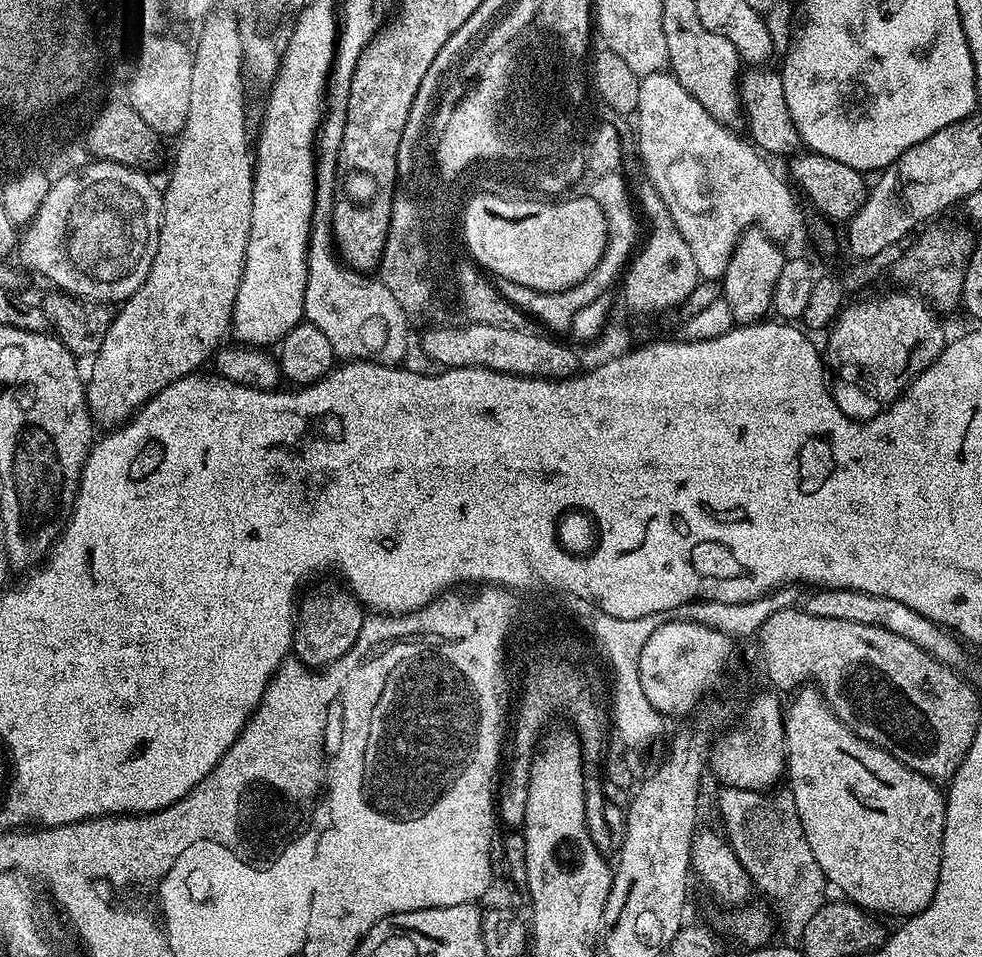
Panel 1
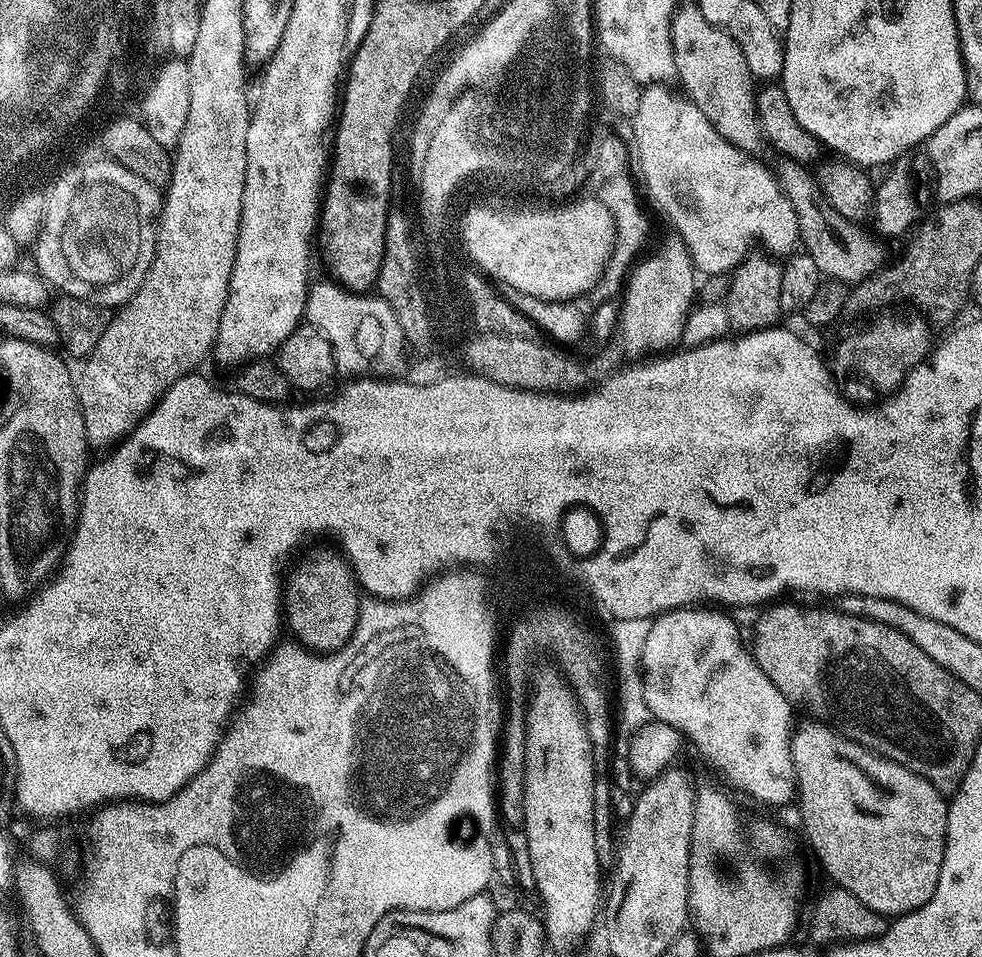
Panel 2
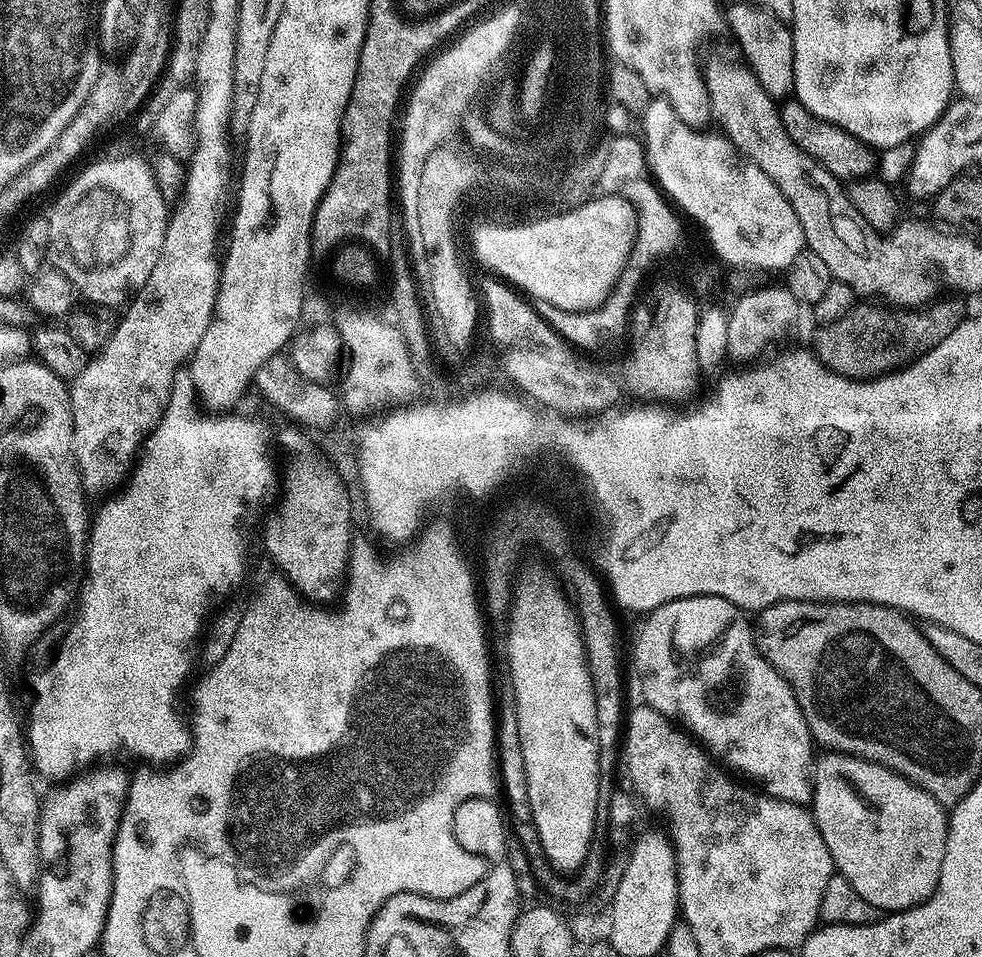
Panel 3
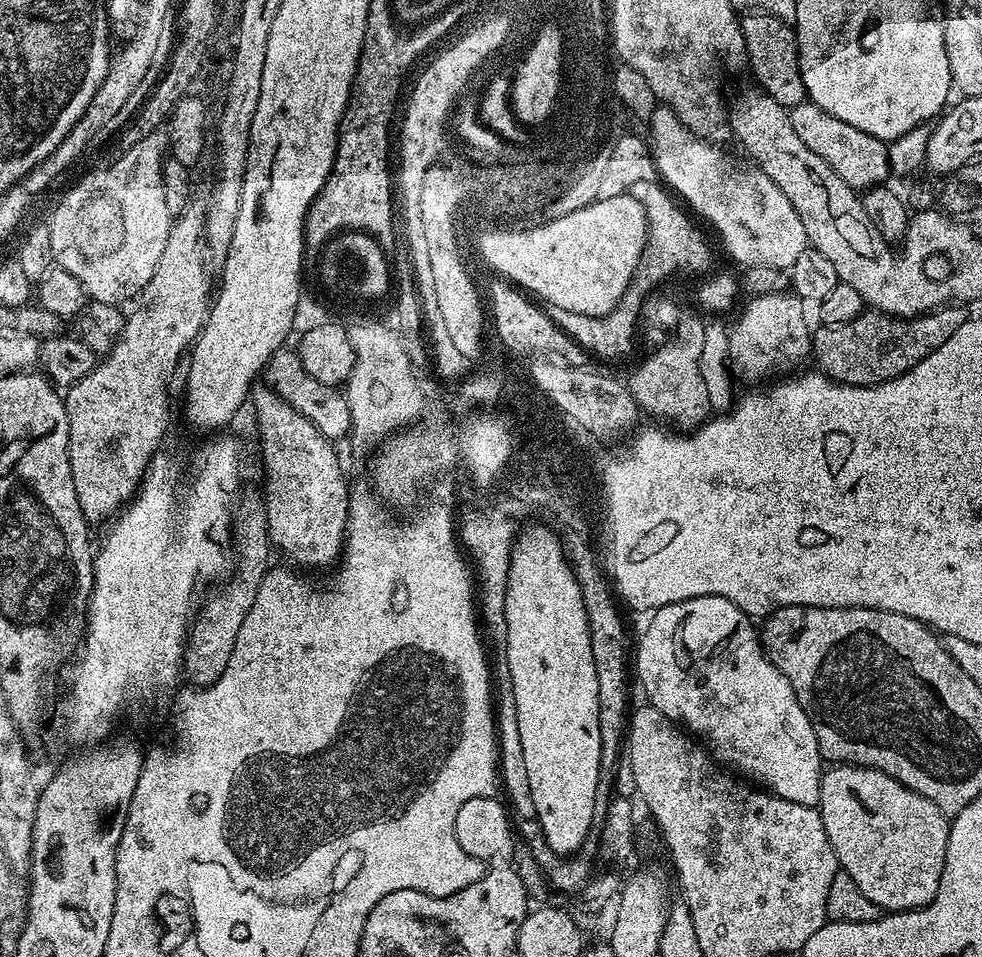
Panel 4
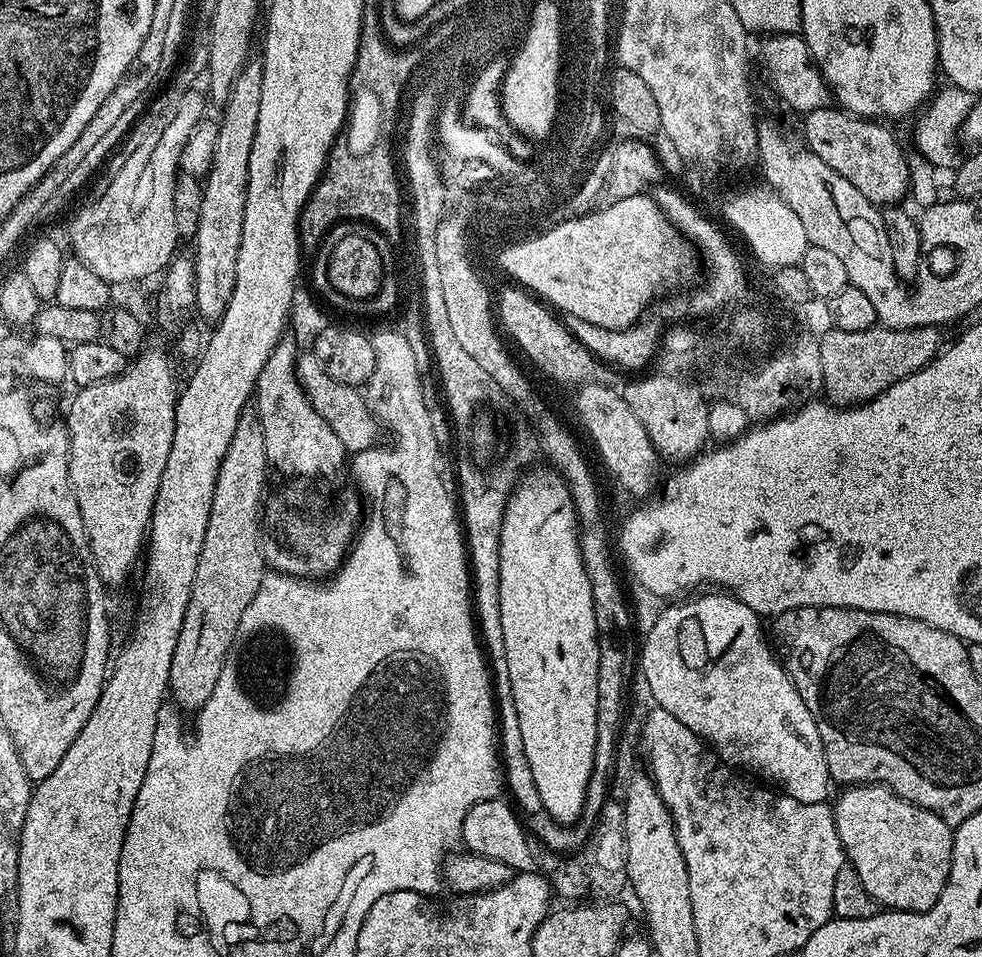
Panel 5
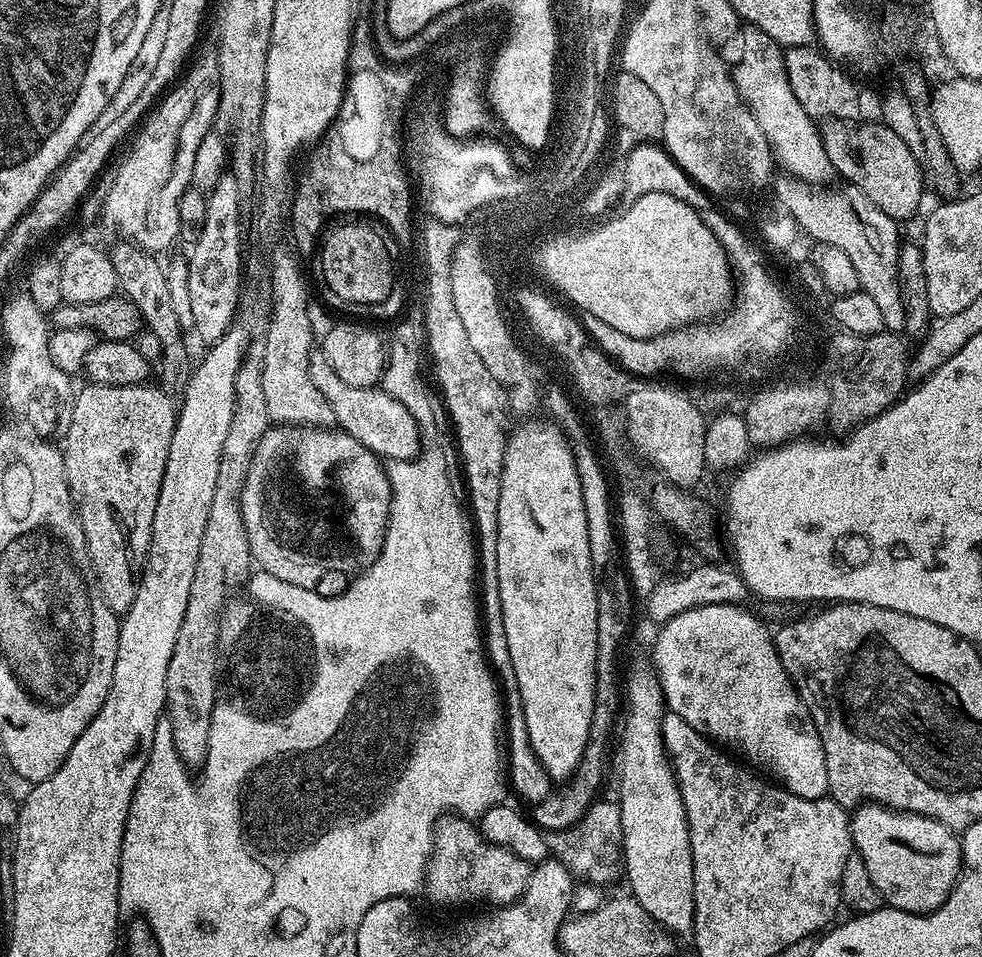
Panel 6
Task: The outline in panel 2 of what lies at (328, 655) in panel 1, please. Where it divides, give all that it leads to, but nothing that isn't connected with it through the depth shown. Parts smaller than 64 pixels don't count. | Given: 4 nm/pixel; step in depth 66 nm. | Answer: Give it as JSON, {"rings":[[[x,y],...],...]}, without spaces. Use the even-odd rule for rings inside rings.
{"rings":[[[324,556],[294,569],[289,576],[287,573],[282,588],[282,612],[287,627],[288,624],[292,627],[295,639],[305,648],[322,654],[343,648],[354,634],[360,617],[361,589],[351,563],[340,556]]]}

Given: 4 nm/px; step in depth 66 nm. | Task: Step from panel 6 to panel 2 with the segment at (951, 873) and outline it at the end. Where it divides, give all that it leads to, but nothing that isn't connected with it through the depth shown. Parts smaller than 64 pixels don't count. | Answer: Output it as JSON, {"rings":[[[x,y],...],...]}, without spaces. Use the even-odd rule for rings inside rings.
{"rings":[[[823,722],[807,723],[801,728],[799,725],[795,729],[792,743],[793,760],[796,763],[797,771],[798,804],[800,800],[800,824],[804,827],[804,836],[808,839],[813,854],[820,859],[825,874],[832,879],[829,881],[837,888],[850,890],[850,894],[854,894],[854,898],[860,899],[861,902],[866,902],[866,906],[870,906],[870,910],[880,912],[889,918],[905,916],[907,912],[913,912],[926,906],[926,902],[930,902],[930,898],[938,886],[938,874],[942,874],[942,858],[948,833],[949,801],[946,799],[945,793],[939,792],[933,784],[926,782],[926,778],[914,774],[914,770],[906,770],[906,766],[878,755],[871,748],[863,748],[853,740],[841,736],[835,728]]]}

